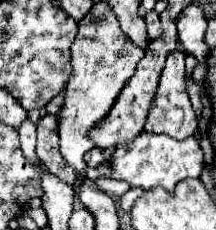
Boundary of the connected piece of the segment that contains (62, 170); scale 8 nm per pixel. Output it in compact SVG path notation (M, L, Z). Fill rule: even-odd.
M45 115L37 125L37 157L43 161L49 173L57 175L67 185L75 183L75 171L69 165L65 165L59 153L57 115Z

